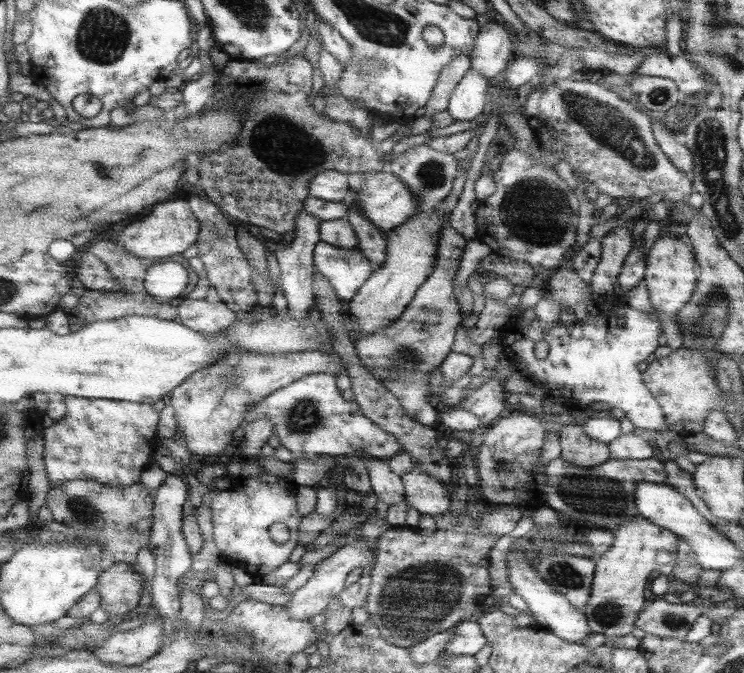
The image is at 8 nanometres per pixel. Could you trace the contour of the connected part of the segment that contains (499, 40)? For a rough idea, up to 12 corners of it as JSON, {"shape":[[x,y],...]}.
{"shape":[[505,26],[478,28],[468,70],[490,80],[514,57]]}

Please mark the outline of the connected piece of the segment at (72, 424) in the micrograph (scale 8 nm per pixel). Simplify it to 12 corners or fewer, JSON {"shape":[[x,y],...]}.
{"shape":[[66,397],[44,429],[51,488],[137,484],[153,404]]}

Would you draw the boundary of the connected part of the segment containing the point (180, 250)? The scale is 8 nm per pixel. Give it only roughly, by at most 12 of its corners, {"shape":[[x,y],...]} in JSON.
{"shape":[[183,199],[154,206],[114,238],[153,260],[188,252],[201,222]]}

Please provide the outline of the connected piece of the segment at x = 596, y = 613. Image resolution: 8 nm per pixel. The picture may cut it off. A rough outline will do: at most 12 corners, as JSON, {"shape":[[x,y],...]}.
{"shape":[[639,515],[594,561],[587,627],[604,643],[634,628],[651,572],[678,538]]}

